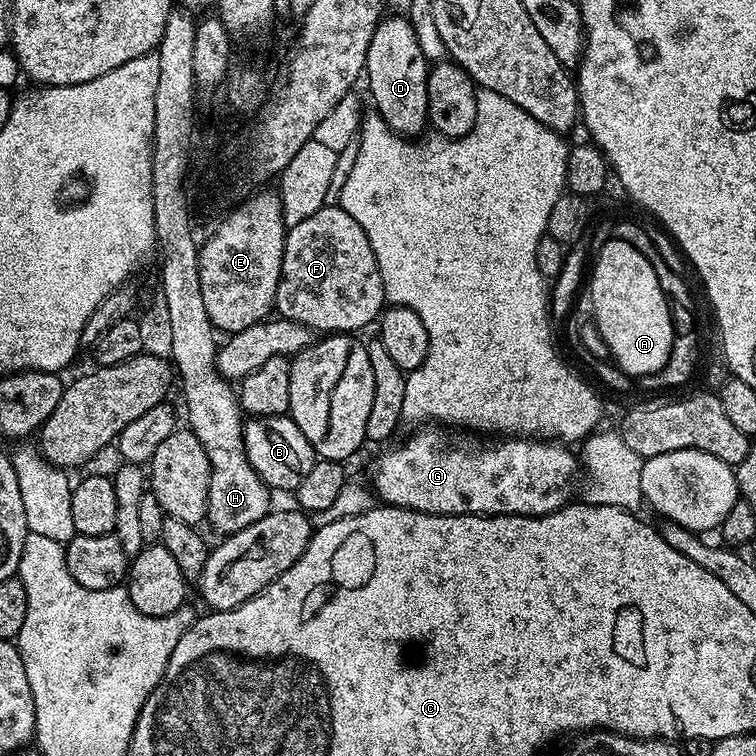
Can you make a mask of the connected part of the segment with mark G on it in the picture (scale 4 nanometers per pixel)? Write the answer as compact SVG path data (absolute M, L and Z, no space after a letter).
M439 427L415 431L418 433L404 444L379 458L372 488L385 505L435 516L545 516L573 499L572 483L576 476L578 480L578 460L572 457L568 449L571 447L539 438L500 438L497 444L483 444L480 440L455 440L436 428Z

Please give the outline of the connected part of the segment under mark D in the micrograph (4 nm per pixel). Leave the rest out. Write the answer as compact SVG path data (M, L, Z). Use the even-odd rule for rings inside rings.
M385 15L370 38L364 76L368 80L368 92L376 103L375 111L397 136L416 138L425 131L423 128L428 124L429 67L430 61L419 49L409 20L403 15Z

